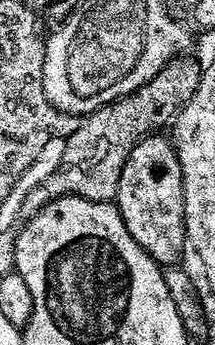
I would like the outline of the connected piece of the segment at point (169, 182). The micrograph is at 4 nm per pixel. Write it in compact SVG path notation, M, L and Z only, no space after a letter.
M154 133L140 139L131 149L127 161L119 177L119 189L115 206L123 217L123 225L127 225L127 233L135 237L135 241L145 252L153 258L162 268L171 267L182 262L181 254L187 251L185 238L185 202L183 201L183 173L177 160L177 151L164 134Z

